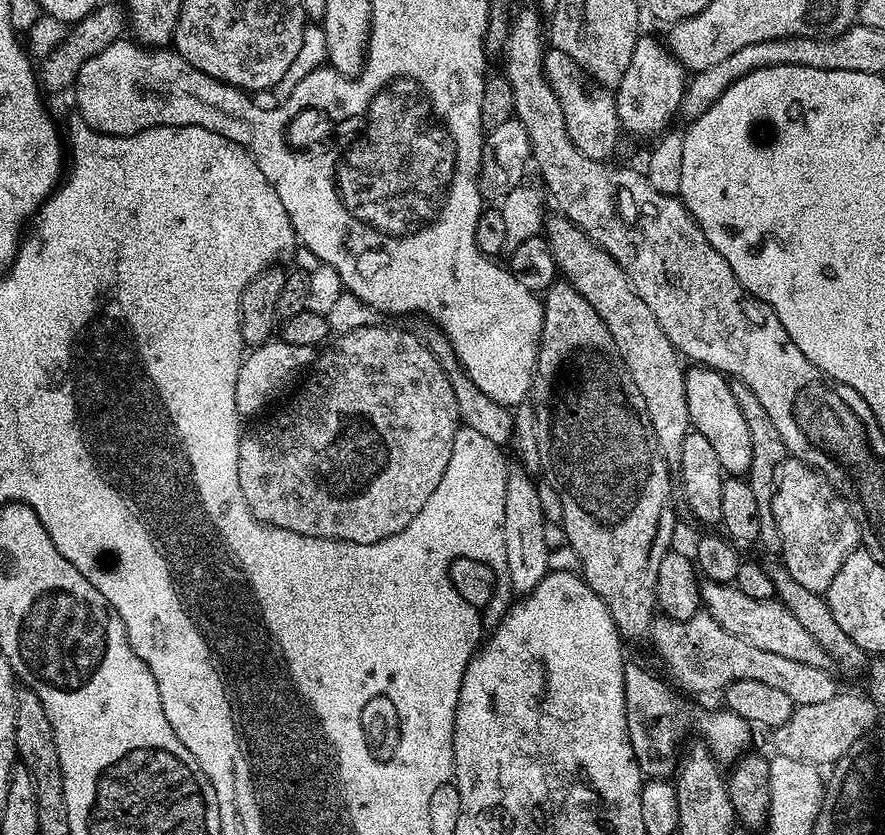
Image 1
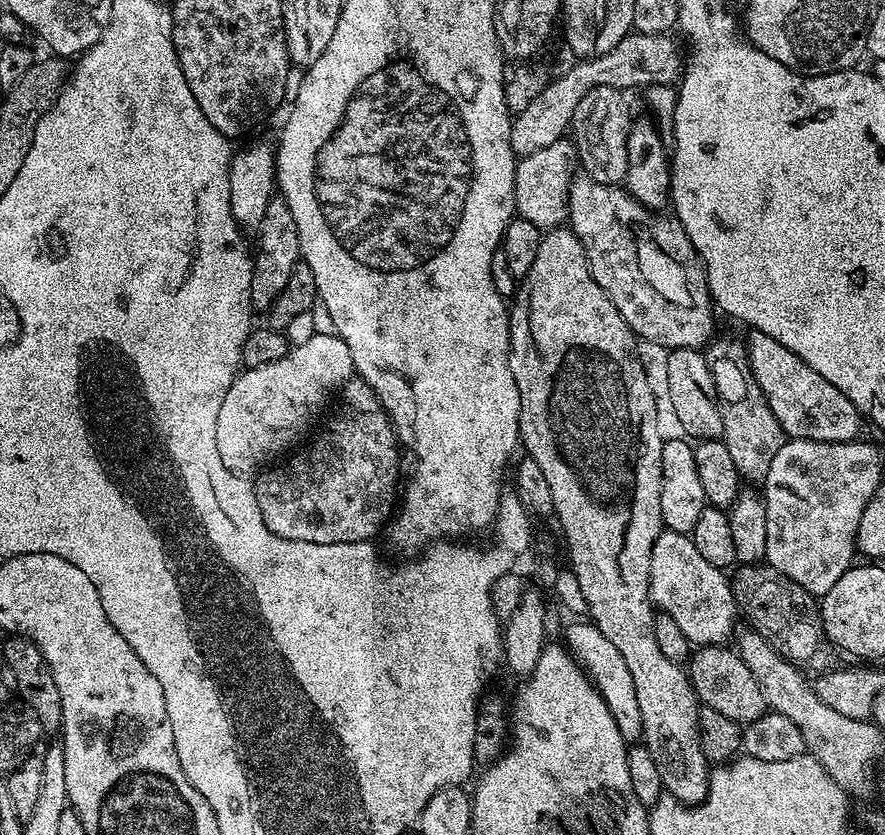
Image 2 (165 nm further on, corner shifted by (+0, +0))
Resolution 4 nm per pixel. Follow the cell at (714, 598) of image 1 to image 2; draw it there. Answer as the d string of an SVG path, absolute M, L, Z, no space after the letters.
M661 531L652 551L654 561L654 604L660 608L665 617L678 622L678 630L682 630L684 640L692 646L720 646L733 636L736 628L736 611L738 605L736 595L732 593L729 577L721 569L710 566L702 554L698 554L698 546L694 546L691 535L682 532Z

